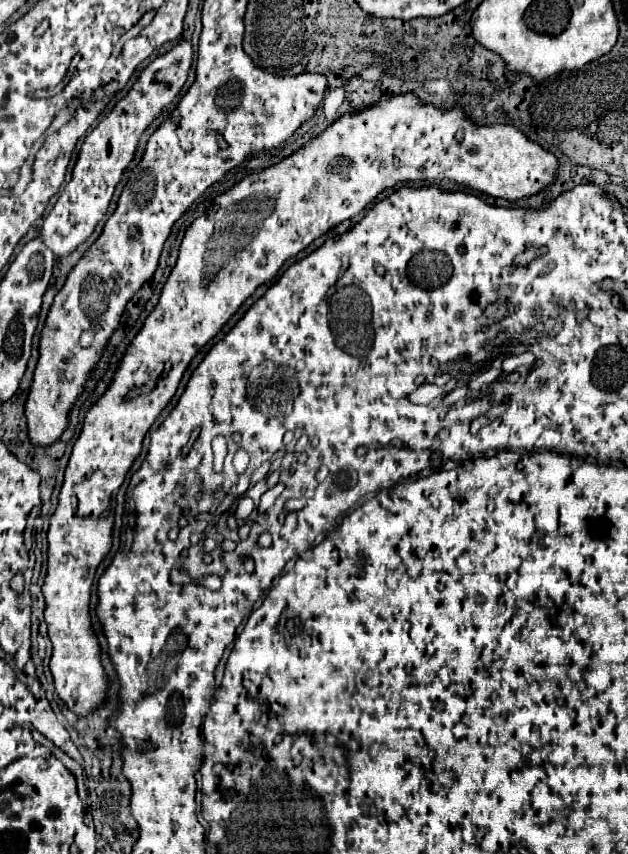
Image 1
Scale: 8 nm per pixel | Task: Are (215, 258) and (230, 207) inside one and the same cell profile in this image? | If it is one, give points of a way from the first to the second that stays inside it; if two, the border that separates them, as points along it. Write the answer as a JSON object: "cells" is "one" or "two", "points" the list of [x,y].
{"cells":"one","points":[[217,258]]}

